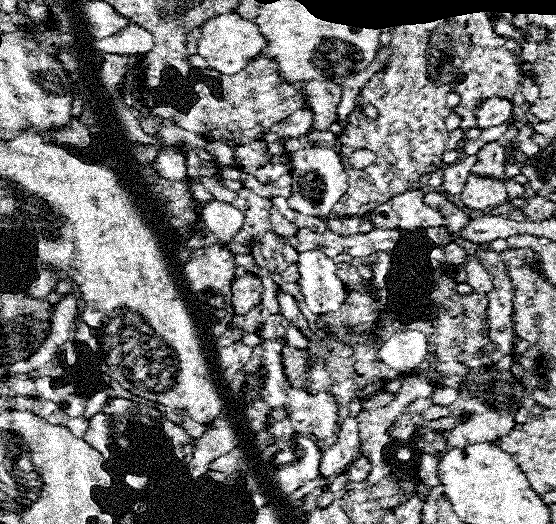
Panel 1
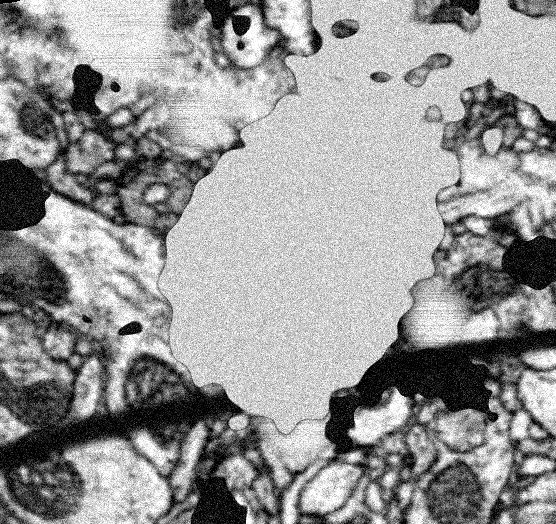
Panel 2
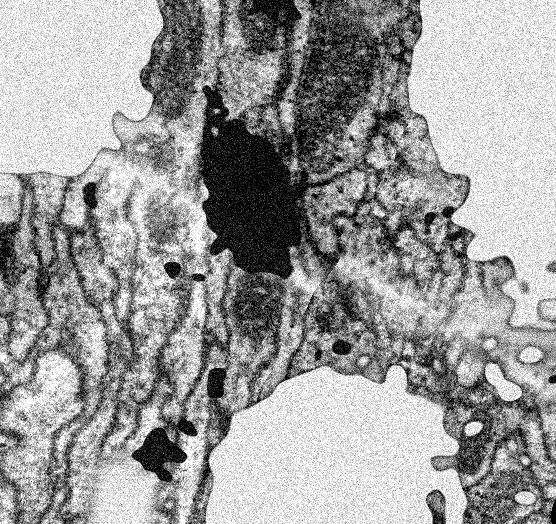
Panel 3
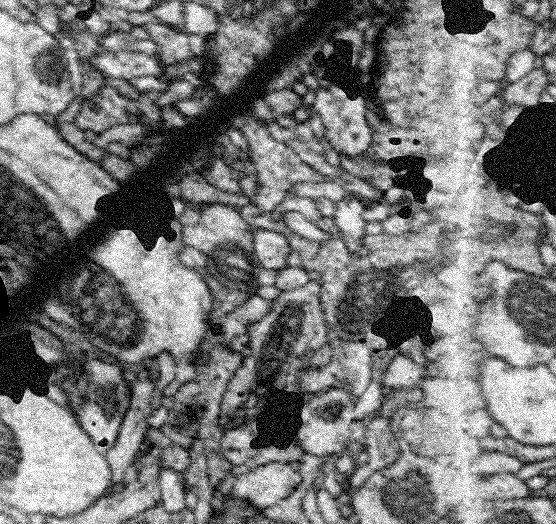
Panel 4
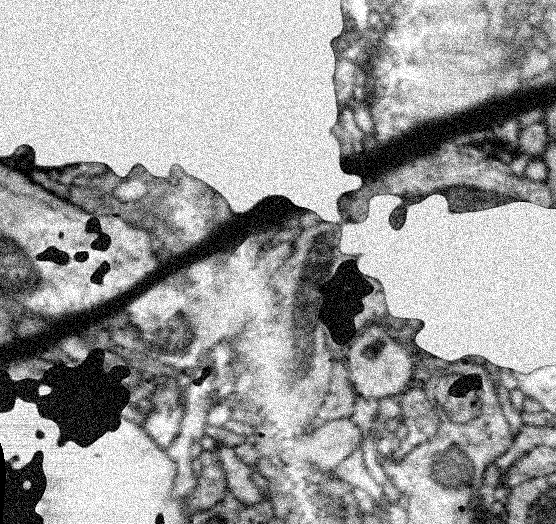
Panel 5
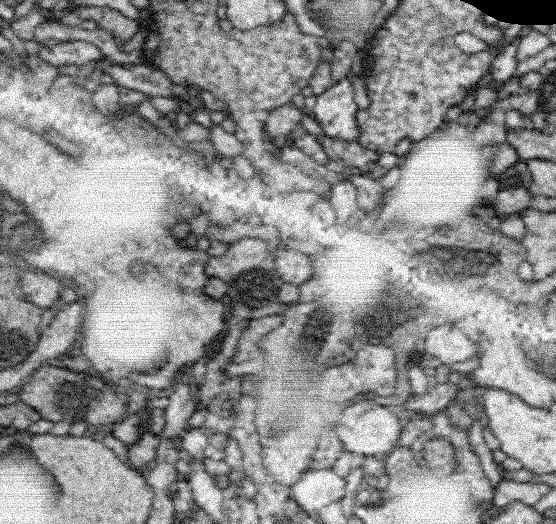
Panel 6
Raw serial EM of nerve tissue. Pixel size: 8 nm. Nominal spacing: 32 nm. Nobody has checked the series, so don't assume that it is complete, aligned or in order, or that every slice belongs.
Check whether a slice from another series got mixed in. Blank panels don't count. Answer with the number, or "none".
3

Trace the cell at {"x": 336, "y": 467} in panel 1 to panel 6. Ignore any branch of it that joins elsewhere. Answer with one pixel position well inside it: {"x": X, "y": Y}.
{"x": 439, "y": 399}

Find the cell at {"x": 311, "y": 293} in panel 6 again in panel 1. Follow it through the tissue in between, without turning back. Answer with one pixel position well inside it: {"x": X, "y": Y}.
{"x": 276, "y": 327}

